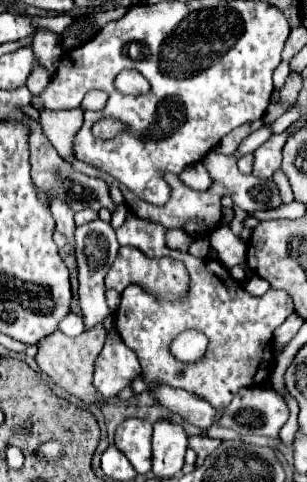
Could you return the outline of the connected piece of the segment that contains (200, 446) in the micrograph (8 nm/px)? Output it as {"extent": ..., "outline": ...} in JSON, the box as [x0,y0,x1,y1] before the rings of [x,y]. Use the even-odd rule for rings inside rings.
{"extent":[189,436,221,466],"outline":[[[191,436],[191,438],[189,438],[189,448],[193,448],[193,450],[197,452],[197,456],[199,456],[199,458],[197,458],[197,466],[201,466],[203,460],[205,460],[205,456],[211,454],[219,444],[221,444],[220,439]]]}

